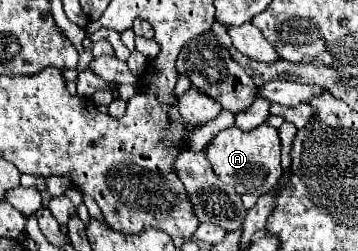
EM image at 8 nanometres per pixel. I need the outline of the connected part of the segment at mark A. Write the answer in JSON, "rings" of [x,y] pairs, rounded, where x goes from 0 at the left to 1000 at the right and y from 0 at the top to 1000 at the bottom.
{"rings":[[[749,486],[726,494],[698,526],[676,526],[659,502],[620,518],[609,542],[598,542],[587,582],[575,590],[575,629],[592,677],[603,685],[603,701],[620,725],[654,741],[665,773],[698,765],[709,781],[732,781],[754,749],[765,749],[788,701],[782,542],[777,542],[777,518],[760,510]]]}

